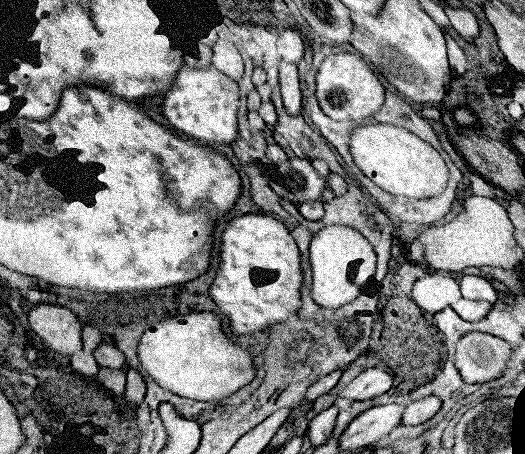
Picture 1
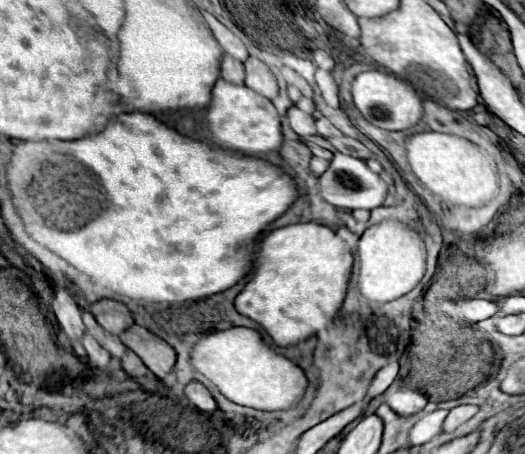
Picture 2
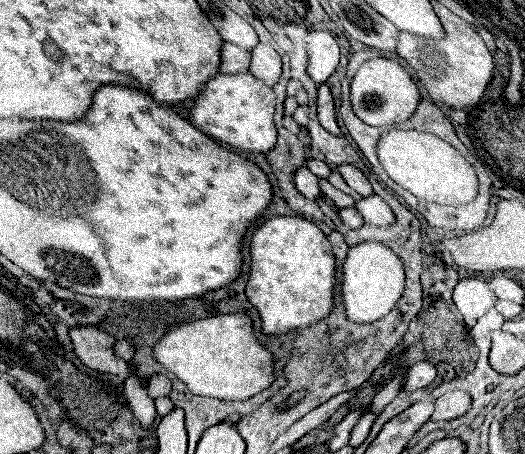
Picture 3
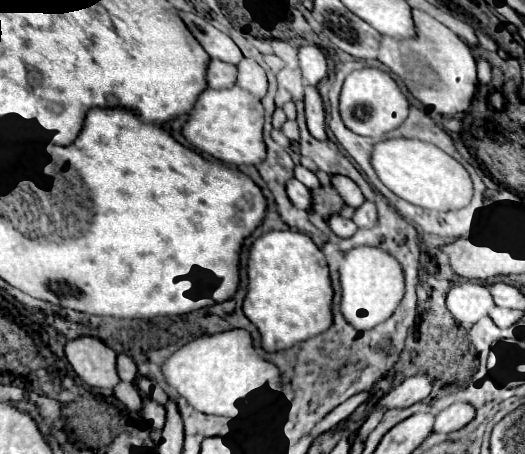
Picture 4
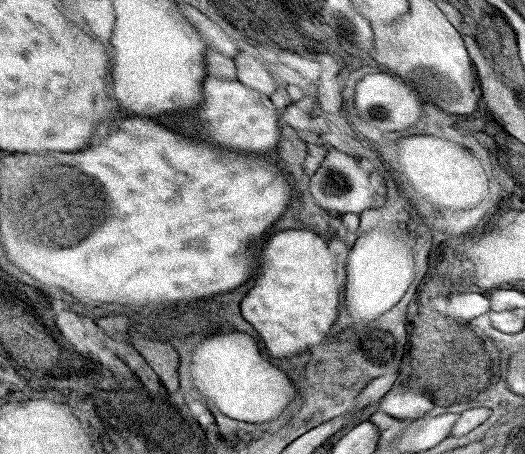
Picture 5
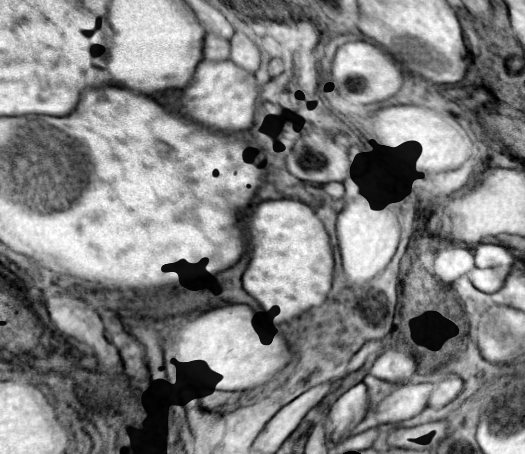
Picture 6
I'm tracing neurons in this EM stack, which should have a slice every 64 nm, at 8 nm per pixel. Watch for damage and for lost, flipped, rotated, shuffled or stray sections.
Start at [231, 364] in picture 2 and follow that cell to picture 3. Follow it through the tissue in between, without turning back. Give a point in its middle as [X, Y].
[217, 357]

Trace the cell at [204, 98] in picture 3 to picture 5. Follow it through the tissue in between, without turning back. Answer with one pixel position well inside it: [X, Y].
[241, 117]

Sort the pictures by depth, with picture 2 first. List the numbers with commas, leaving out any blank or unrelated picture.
2, 5, 6, 1, 4, 3

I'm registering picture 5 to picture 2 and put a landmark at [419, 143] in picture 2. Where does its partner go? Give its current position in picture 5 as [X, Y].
[415, 145]

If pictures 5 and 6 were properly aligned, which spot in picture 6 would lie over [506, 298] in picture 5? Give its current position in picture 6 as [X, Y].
[491, 254]

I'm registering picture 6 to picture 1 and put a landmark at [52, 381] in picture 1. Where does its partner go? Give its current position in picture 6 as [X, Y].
[79, 383]

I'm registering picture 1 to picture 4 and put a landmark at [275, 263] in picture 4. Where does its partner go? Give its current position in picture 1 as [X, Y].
[242, 246]

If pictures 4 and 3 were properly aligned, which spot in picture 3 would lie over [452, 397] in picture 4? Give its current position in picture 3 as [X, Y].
[455, 390]

